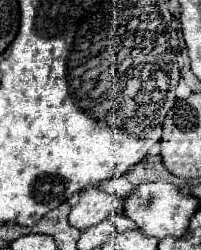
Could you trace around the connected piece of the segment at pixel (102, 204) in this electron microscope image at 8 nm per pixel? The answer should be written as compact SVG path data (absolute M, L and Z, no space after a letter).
M88 188L80 192L80 202L70 212L70 224L78 230L90 228L118 210L118 198L100 188Z

